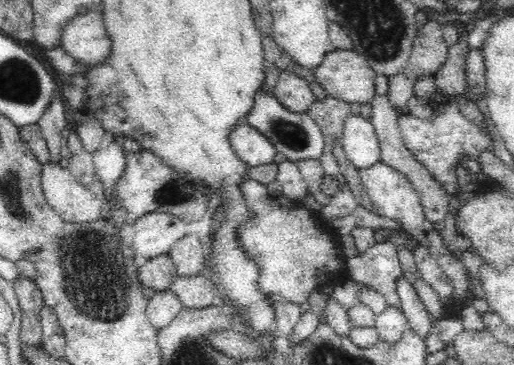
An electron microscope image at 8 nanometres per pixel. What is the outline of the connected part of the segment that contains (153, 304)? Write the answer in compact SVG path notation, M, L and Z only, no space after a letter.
M170 289L168 291L158 291L148 301L148 307L146 307L150 325L154 325L156 331L168 327L182 311L184 311L184 305L182 305L180 297L176 293L172 293Z

